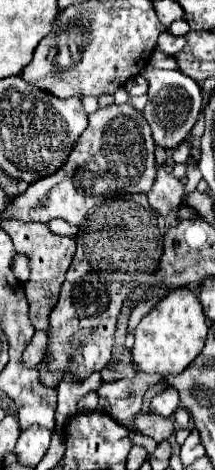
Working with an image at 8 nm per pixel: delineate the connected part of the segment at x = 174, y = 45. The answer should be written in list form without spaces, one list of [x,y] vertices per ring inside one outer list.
[[[162,33],[160,37],[158,37],[158,45],[156,45],[156,49],[158,51],[162,51],[162,53],[166,53],[166,55],[178,55],[182,49],[186,47],[186,39],[184,37],[172,37],[170,33]]]

